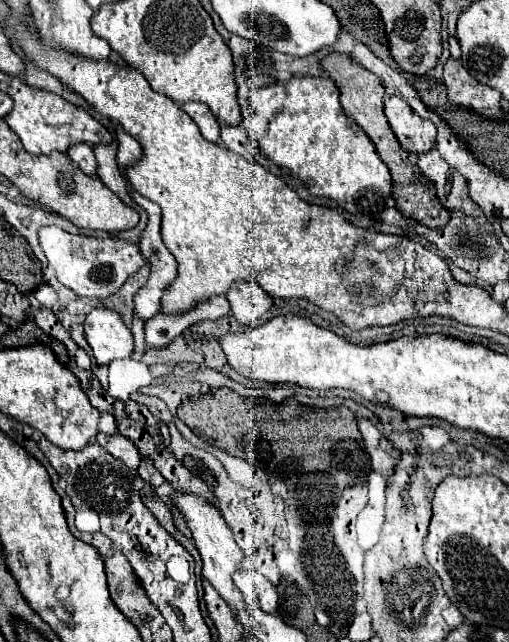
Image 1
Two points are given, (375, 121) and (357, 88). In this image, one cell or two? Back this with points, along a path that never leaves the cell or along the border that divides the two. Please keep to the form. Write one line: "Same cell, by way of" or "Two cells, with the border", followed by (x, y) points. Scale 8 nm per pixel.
Same cell, by way of (367, 104)

